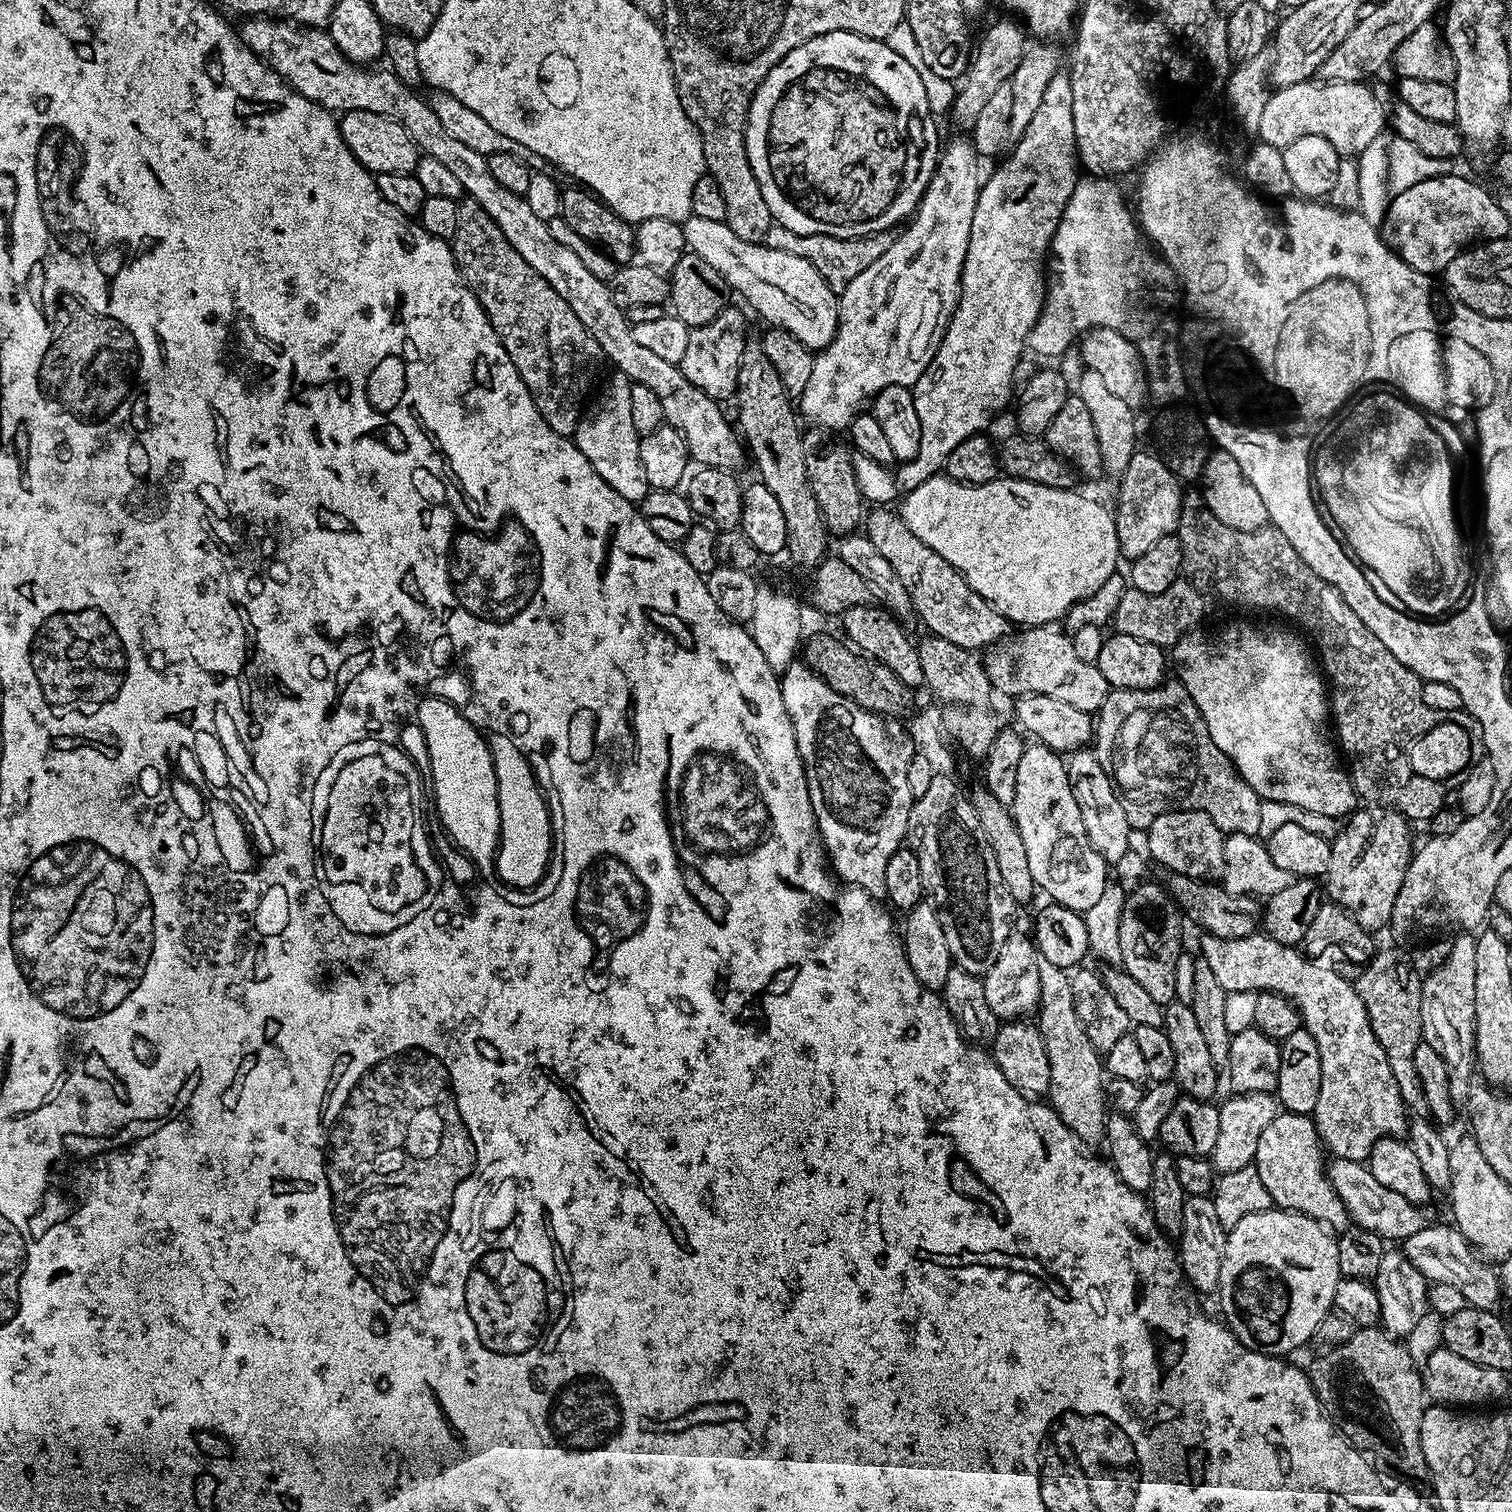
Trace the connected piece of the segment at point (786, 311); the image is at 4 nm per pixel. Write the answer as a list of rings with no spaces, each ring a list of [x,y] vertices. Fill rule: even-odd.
[[[691,215],[683,221],[685,249],[704,259],[765,320],[765,325],[781,328],[806,347],[819,350],[829,344],[838,330],[840,301],[837,289],[831,288],[806,258],[774,250],[761,242],[746,242],[724,222],[713,222]]]

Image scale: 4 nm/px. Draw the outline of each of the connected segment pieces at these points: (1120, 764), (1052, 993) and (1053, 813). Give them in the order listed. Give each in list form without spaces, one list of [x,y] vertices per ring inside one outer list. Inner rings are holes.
[[[1169,679],[1150,690],[1111,689],[1094,720],[1094,751],[1098,762],[1102,762],[1112,777],[1118,802],[1122,802],[1122,810],[1133,830],[1147,830],[1154,818],[1167,812],[1205,812],[1221,833],[1257,835],[1261,821],[1260,796],[1236,773],[1230,758],[1214,746],[1210,730],[1198,706],[1194,706],[1194,698],[1190,698],[1179,679]]]
[[[1040,960],[1038,966],[1040,983],[1040,1006],[1038,1027],[1042,1042],[1046,1042],[1046,1058],[1050,1058],[1050,1086],[1046,1093],[1047,1103],[1062,1118],[1077,1140],[1085,1145],[1101,1143],[1104,1140],[1104,1118],[1106,1101],[1104,1081],[1106,1069],[1101,1053],[1090,1046],[1082,1022],[1078,1022],[1078,1010],[1074,1006],[1074,990],[1071,975],[1065,969]]]
[[[1039,742],[1025,747],[1022,762],[1018,765],[1018,790],[1014,792],[1014,802],[1010,807],[1012,816],[1016,819],[1018,834],[1022,834],[1022,843],[1026,846],[1030,874],[1034,874],[1037,889],[1043,895],[1045,892],[1049,901],[1075,912],[1083,914],[1090,910],[1090,906],[1101,897],[1102,888],[1110,881],[1110,868],[1104,863],[1102,854],[1098,854],[1098,850],[1090,846],[1090,838],[1086,838],[1082,814],[1078,810],[1078,802],[1074,802],[1065,761],[1051,748]]]

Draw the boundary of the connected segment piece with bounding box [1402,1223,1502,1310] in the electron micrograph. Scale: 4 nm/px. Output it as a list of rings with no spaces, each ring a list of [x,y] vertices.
[[[1451,1223],[1425,1226],[1418,1230],[1418,1234],[1410,1234],[1410,1238],[1403,1241],[1402,1251],[1414,1266],[1424,1275],[1425,1280],[1432,1284],[1454,1286],[1465,1301],[1474,1308],[1495,1309],[1496,1303],[1501,1303],[1500,1278],[1497,1269],[1485,1260]]]

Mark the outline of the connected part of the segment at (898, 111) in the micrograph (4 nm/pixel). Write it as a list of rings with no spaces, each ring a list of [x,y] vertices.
[[[831,32],[810,38],[802,46],[790,50],[790,54],[786,54],[782,62],[775,64],[770,74],[766,74],[748,111],[746,154],[750,158],[754,178],[758,178],[758,186],[762,186],[762,198],[766,198],[766,206],[770,206],[770,214],[775,223],[781,224],[786,230],[794,230],[794,234],[841,236],[848,240],[851,236],[869,236],[875,232],[895,229],[895,224],[903,225],[915,213],[942,151],[942,140],[940,142],[940,136],[936,133],[936,122],[937,117],[933,115],[927,101],[926,89],[918,70],[902,58],[901,54],[896,54],[883,40],[871,40],[853,32]]]

